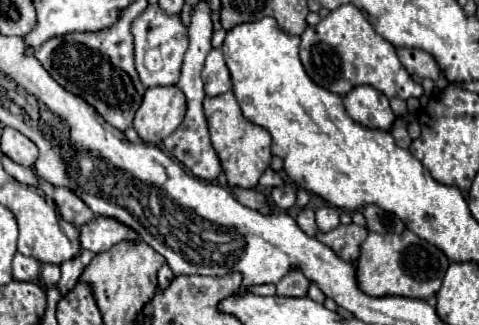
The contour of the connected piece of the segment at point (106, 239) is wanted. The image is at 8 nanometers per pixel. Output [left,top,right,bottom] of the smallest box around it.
[80,216,136,252]

